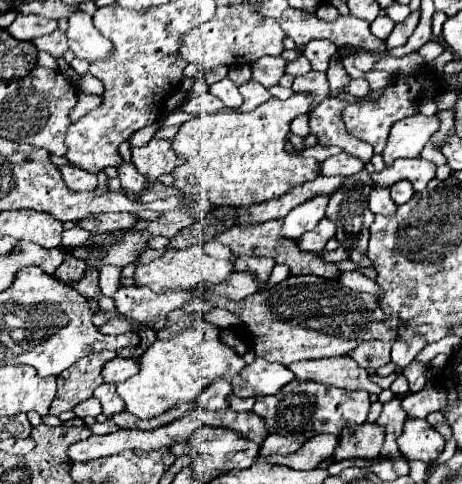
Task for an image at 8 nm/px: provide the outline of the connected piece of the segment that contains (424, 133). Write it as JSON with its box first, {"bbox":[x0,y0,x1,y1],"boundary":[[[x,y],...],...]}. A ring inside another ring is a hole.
{"bbox":[383,112,439,164],"boundary":[[[421,112],[393,124],[387,146],[383,150],[385,164],[397,158],[415,158],[439,128],[439,116],[423,116]]]}

